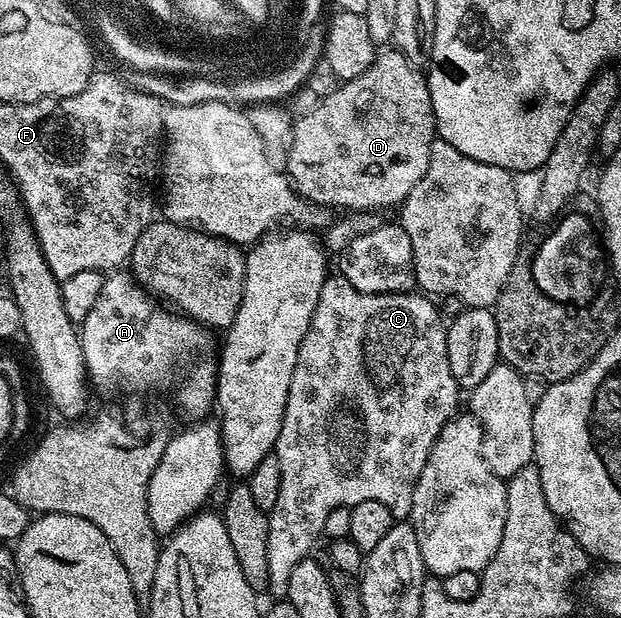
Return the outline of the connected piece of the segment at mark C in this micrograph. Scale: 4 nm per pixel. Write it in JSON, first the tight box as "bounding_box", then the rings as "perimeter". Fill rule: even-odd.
{"bounding_box":[267,275,461,598],"perimeter":[[[342,275],[328,276],[321,287],[321,299],[313,311],[313,319],[309,323],[309,331],[297,351],[297,367],[293,367],[293,379],[289,383],[289,399],[285,403],[285,415],[281,423],[281,435],[277,439],[273,456],[281,463],[281,495],[277,495],[277,507],[269,510],[269,579],[267,589],[272,598],[286,598],[289,587],[289,575],[293,575],[293,567],[306,557],[312,556],[314,547],[323,537],[325,519],[329,511],[337,507],[350,507],[357,503],[376,501],[389,507],[392,518],[407,519],[413,507],[413,491],[421,471],[431,454],[433,443],[439,438],[445,423],[456,416],[460,408],[461,390],[453,379],[453,371],[449,371],[449,355],[447,354],[447,325],[444,314],[438,304],[434,305],[430,296],[419,291],[409,293],[362,293],[349,283]]]}

